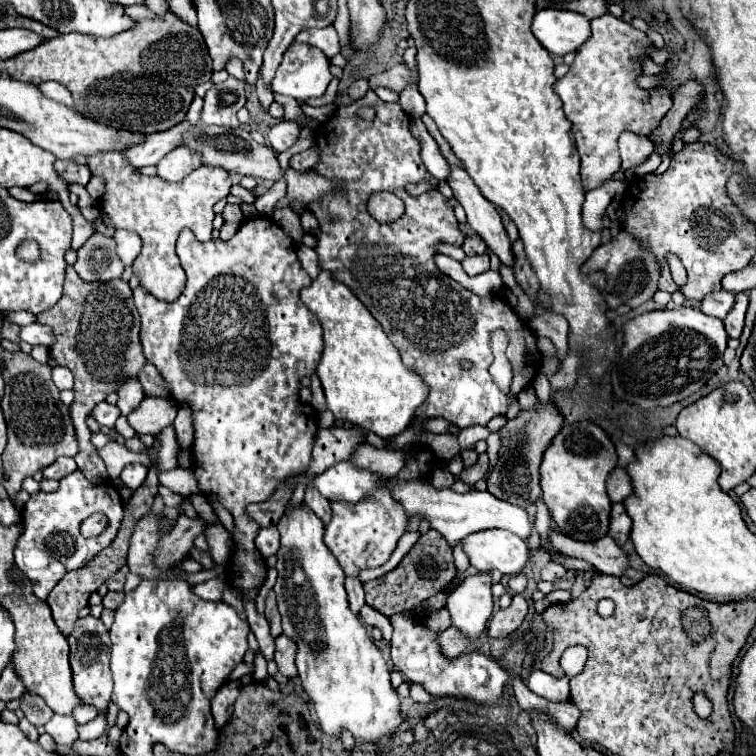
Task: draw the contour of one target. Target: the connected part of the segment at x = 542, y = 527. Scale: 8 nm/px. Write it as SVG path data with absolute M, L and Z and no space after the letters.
M542 499L536 501L536 507L538 507L538 513L536 513L536 529L540 533L542 539L548 539L548 531L554 527L554 523L550 521L550 513L546 509L546 505L542 503Z

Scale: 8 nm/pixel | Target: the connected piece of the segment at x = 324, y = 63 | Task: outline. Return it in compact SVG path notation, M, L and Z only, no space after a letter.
M294 41L284 53L270 87L274 93L304 101L308 97L324 95L330 81L332 73L328 57L324 57L324 53L312 45Z

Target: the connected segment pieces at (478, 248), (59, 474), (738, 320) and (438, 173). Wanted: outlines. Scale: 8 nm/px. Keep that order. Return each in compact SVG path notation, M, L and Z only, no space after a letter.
M474 233L474 235L468 235L468 237L466 237L462 249L464 249L466 255L482 255L482 253L486 251L486 245L484 245L484 241L480 239L480 235Z
M58 457L54 461L54 465L50 465L50 467L44 469L44 477L46 479L62 479L62 477L66 477L68 473L72 473L76 469L78 467L76 467L74 459L70 459L70 457Z
M738 293L734 307L730 309L728 317L724 319L724 327L726 327L730 337L740 337L742 327L744 327L746 309L748 309L748 293Z
M416 119L416 121L412 123L412 133L414 133L414 137L420 141L420 145L422 145L422 159L424 159L424 165L426 165L428 173L434 175L434 177L440 179L440 181L448 179L448 175L450 175L450 165L448 165L446 159L442 157L442 153L440 153L436 141L434 141L432 135L428 133L426 125L422 123L422 119Z

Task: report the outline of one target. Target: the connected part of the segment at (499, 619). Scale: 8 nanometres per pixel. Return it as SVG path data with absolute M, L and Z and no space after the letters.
M514 595L510 607L500 609L500 611L496 611L490 617L490 621L488 621L488 635L494 637L494 639L508 637L510 633L514 633L522 625L526 613L528 613L526 599L522 595Z

